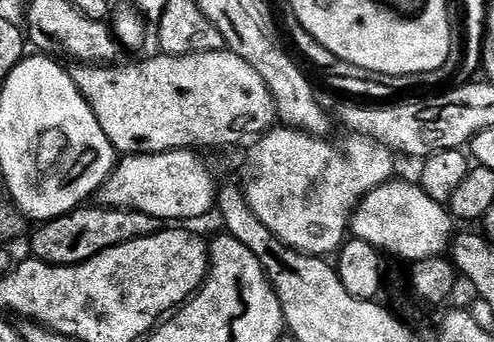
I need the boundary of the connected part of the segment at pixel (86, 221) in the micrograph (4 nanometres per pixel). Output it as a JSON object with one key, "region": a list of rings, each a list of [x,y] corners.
{"region":[[[89,203],[70,213],[64,213],[61,217],[40,222],[29,241],[29,249],[36,260],[45,261],[48,265],[81,265],[111,247],[119,247],[136,238],[160,232],[162,227],[163,222],[159,218],[143,212],[106,209],[96,203]]]}

